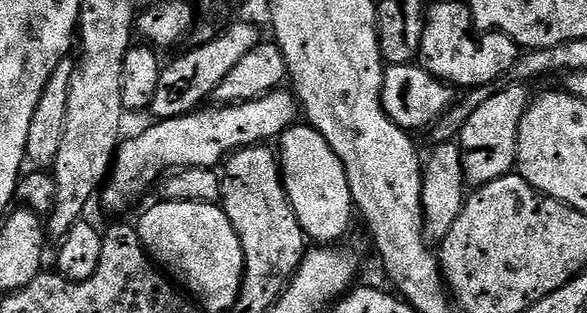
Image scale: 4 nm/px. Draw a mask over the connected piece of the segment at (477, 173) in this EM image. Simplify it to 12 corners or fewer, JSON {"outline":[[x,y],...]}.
{"outline":[[523,83],[497,87],[462,126],[464,178],[516,168]]}

